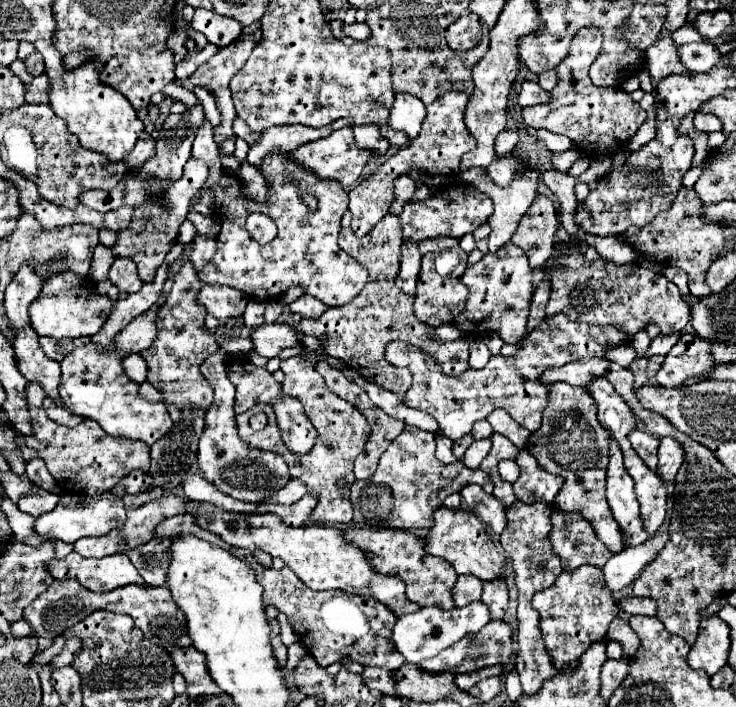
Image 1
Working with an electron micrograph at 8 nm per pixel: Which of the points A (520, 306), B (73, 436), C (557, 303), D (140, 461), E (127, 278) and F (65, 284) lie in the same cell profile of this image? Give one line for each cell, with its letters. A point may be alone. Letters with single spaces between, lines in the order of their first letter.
A
B D
C
E
F

